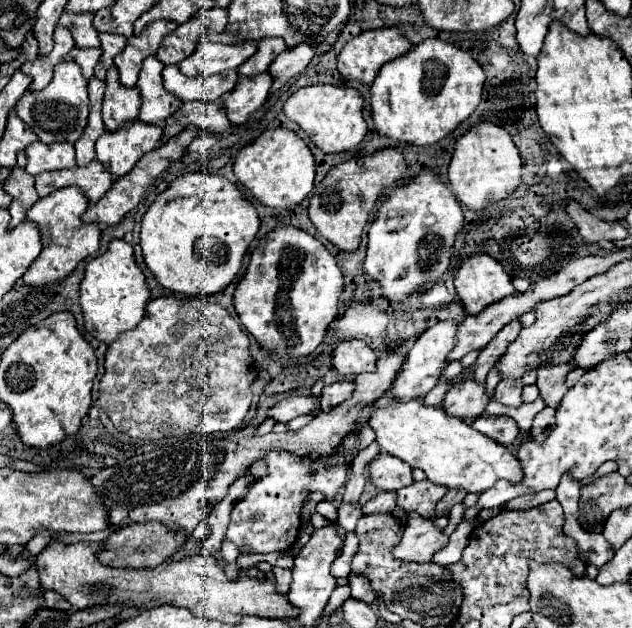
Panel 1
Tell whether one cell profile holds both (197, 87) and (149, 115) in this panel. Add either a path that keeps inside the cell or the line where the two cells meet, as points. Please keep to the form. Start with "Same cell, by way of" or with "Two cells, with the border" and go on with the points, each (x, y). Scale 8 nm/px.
Two cells, with the border (164, 66), (162, 77), (165, 90), (184, 103)

